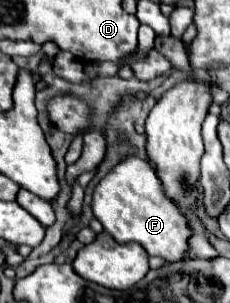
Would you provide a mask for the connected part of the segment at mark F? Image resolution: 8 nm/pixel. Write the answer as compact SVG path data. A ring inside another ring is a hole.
M126 157L96 185L92 209L104 231L112 235L116 243L140 243L148 255L162 257L166 263L194 257L188 247L188 239L192 237L188 219L176 209L176 203L164 195L152 165L140 157Z

